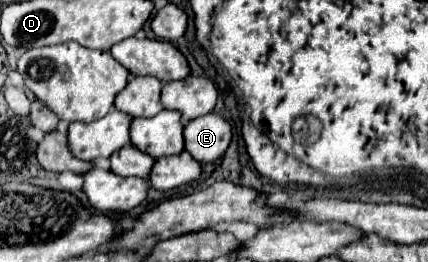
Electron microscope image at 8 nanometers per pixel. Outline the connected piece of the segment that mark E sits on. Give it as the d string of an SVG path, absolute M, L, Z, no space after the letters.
M209 112L207 116L195 118L185 126L185 150L199 162L219 160L231 144L231 126L217 114Z

